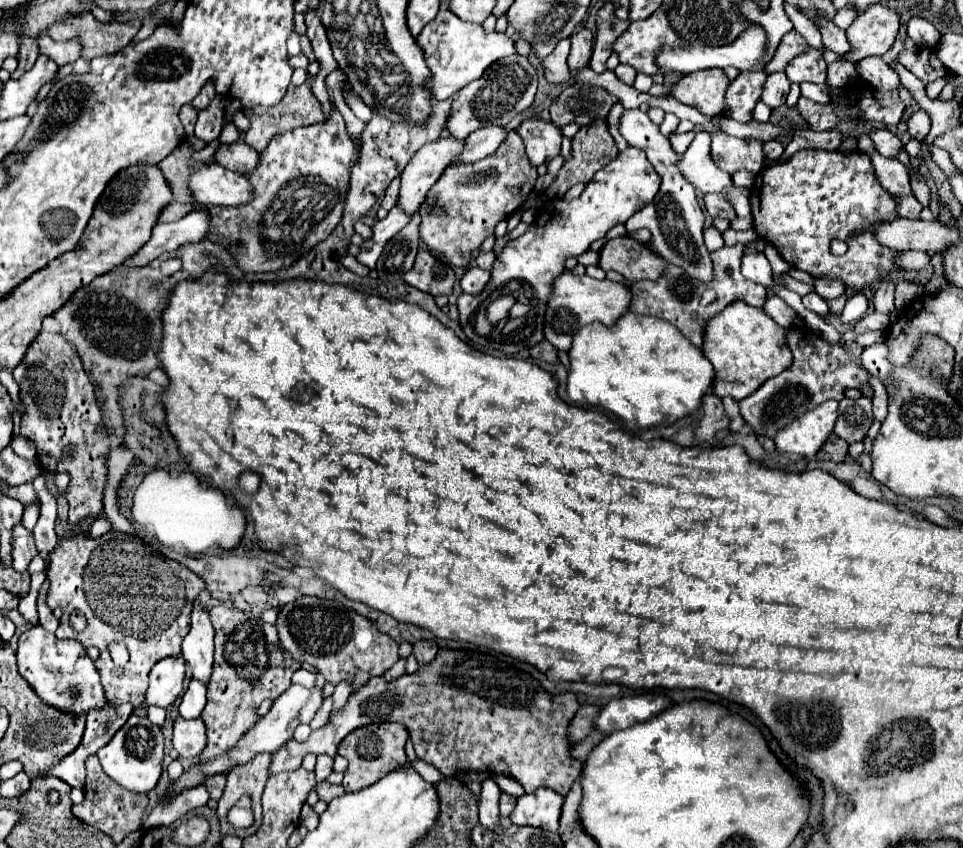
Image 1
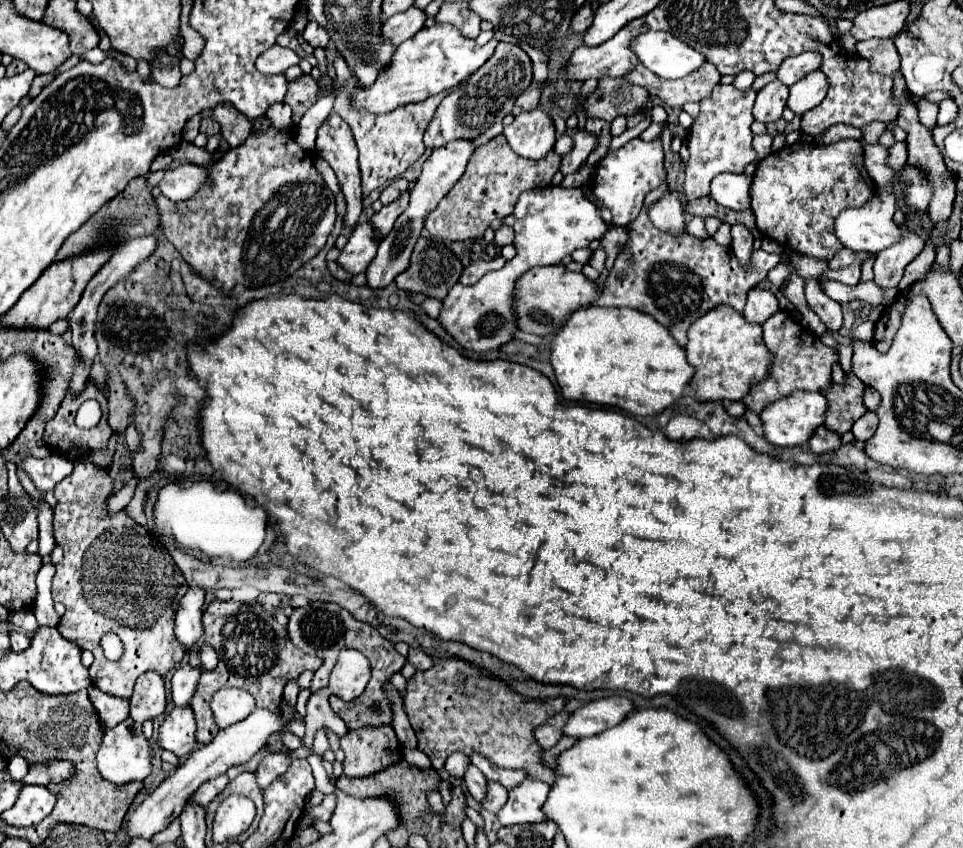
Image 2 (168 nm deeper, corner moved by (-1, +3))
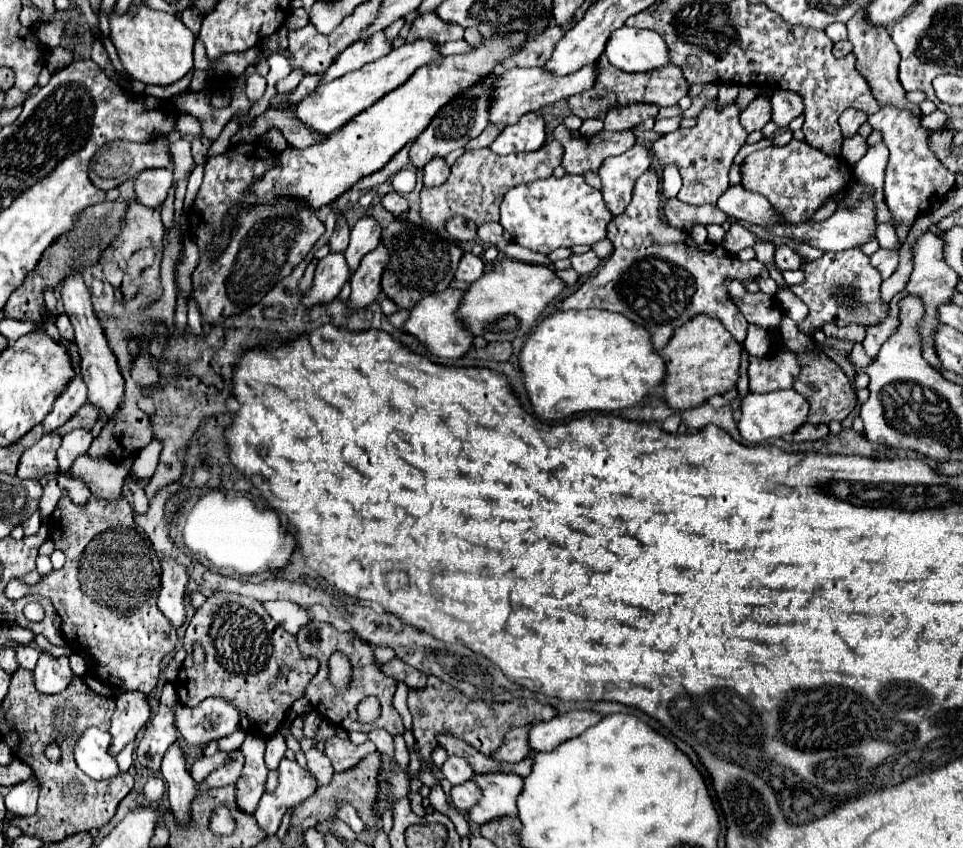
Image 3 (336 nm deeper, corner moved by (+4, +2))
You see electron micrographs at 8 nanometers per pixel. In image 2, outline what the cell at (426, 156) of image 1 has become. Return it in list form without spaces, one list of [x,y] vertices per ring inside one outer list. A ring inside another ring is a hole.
[[[410,184],[410,188],[408,188],[406,192],[402,192],[398,200],[394,200],[394,202],[388,204],[388,206],[384,206],[380,212],[376,212],[376,214],[370,218],[370,222],[372,222],[374,228],[378,230],[378,240],[382,240],[382,238],[392,230],[396,218],[404,212],[404,208],[406,208],[406,204],[408,204],[408,200],[410,200],[410,190],[412,190],[412,186],[414,186],[414,184]]]

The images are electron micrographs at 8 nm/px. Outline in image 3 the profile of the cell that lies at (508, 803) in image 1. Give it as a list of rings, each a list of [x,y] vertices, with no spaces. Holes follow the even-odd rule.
[[[467,781],[467,783],[451,787],[451,795],[449,797],[451,797],[451,803],[455,805],[457,811],[467,813],[469,805],[473,805],[473,801],[477,797],[481,797],[481,791],[477,791],[477,785],[473,785],[473,781]]]

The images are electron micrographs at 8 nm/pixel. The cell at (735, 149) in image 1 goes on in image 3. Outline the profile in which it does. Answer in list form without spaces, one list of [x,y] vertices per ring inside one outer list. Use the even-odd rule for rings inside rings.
[[[717,99],[711,101],[701,115],[697,117],[697,125],[693,129],[677,129],[669,135],[659,137],[651,143],[651,153],[655,157],[655,167],[665,169],[667,165],[677,165],[683,187],[677,195],[679,201],[689,205],[715,205],[721,193],[729,187],[729,167],[741,145],[745,143],[747,133],[739,125],[739,109],[735,103],[717,111]]]

